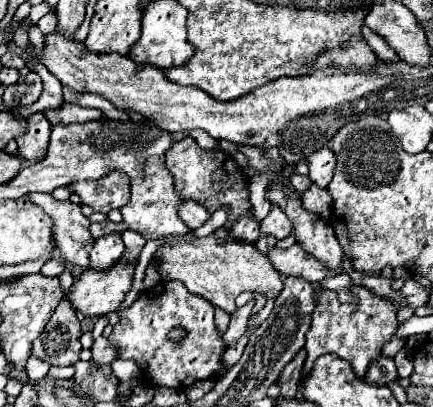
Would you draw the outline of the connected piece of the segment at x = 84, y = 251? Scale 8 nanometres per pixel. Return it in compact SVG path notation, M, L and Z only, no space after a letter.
M33 193L27 197L53 219L57 249L63 257L69 263L87 269L93 237L89 233L89 219L81 213L79 205L71 201L57 201L49 193Z

